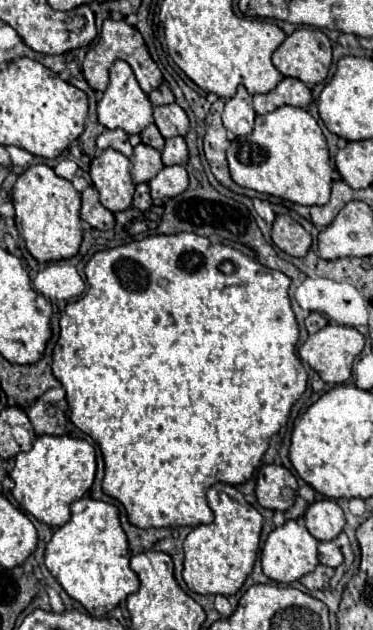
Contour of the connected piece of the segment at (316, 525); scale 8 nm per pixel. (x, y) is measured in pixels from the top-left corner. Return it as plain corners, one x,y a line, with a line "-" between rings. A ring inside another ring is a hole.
317,500
309,504
305,512
305,526
317,540
335,540
345,526
343,510
337,506
335,500

